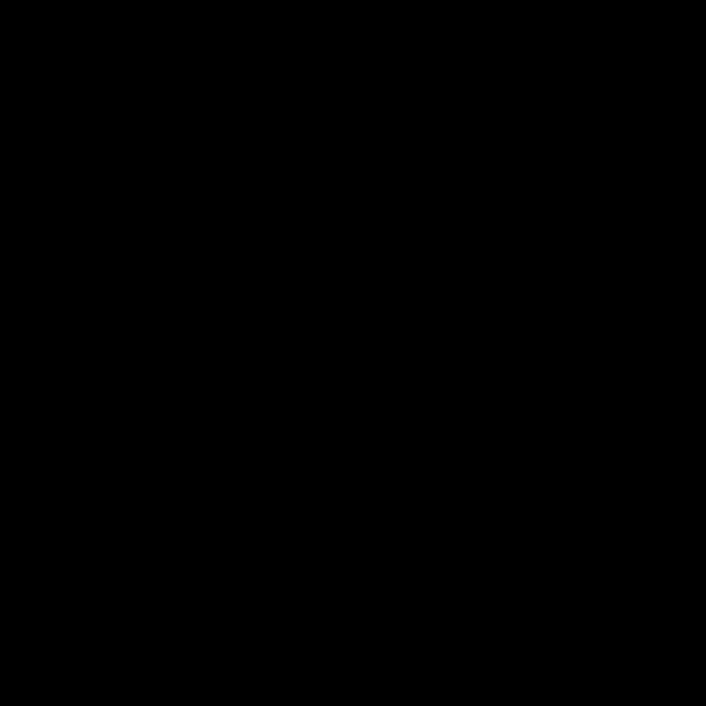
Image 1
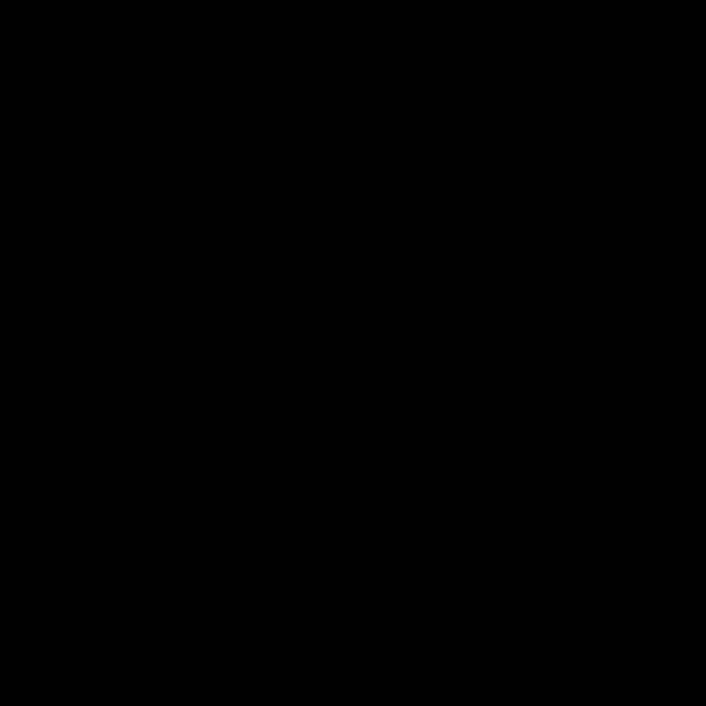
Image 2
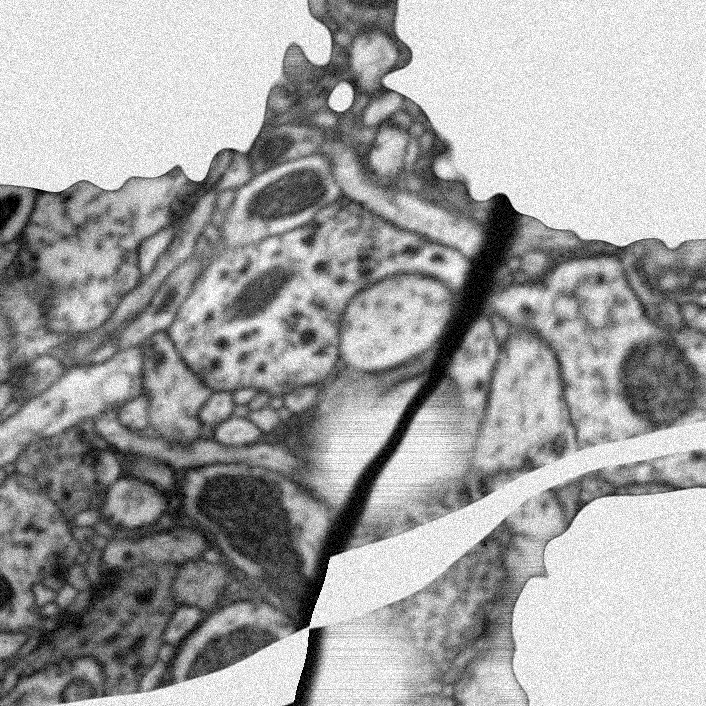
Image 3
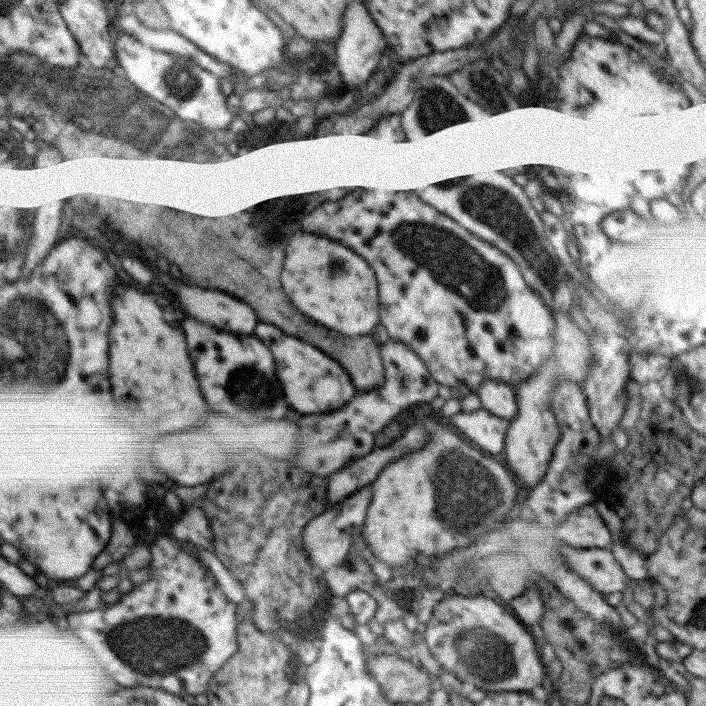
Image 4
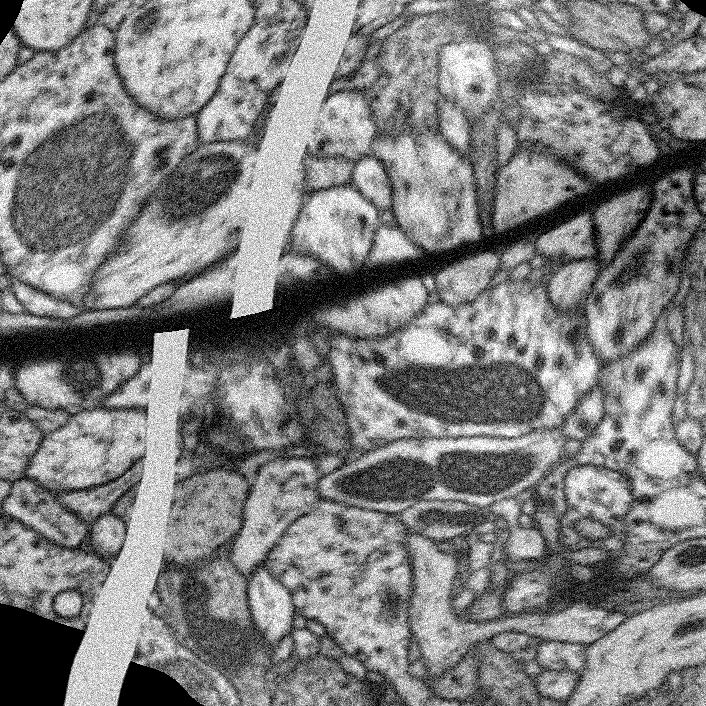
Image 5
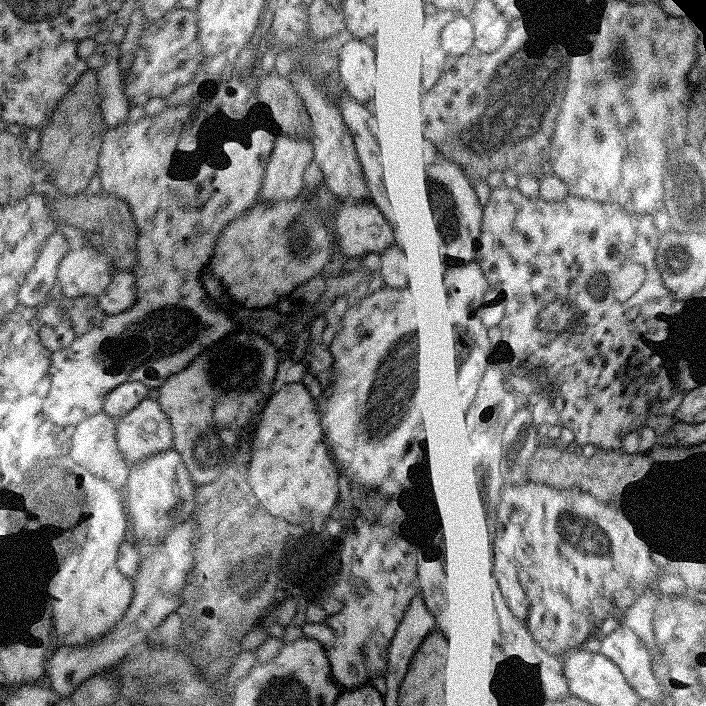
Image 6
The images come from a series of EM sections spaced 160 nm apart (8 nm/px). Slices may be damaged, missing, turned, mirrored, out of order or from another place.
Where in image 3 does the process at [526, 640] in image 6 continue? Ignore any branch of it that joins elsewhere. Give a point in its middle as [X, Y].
[385, 158]

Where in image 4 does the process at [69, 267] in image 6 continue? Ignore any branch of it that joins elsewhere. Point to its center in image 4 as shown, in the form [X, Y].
[329, 538]

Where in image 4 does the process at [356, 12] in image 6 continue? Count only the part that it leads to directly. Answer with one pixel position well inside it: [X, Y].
[601, 570]

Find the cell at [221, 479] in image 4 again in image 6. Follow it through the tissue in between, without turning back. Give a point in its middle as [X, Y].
[82, 311]

